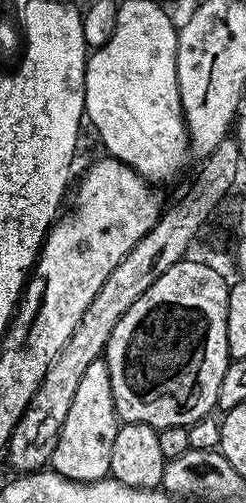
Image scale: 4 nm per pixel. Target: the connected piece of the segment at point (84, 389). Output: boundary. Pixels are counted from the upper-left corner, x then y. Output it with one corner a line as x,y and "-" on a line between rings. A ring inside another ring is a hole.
104,359
91,363
75,390
75,399
67,411
59,443
53,452
51,468
54,473
72,481
101,481
110,476
111,447
119,428
115,401
111,395
111,375

